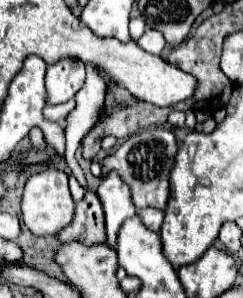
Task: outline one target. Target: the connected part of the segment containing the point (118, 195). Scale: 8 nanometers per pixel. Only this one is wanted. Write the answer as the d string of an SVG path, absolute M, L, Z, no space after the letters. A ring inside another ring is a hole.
M112 170L102 178L96 194L98 194L98 198L104 206L104 214L106 214L108 244L114 248L118 228L122 226L122 222L126 218L136 214L136 206L132 202L132 192L130 192L128 184L120 178L120 174Z

